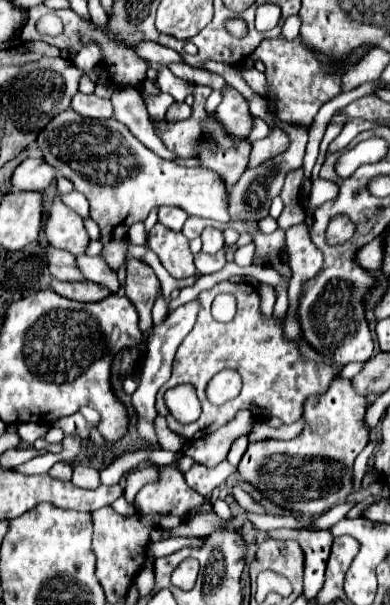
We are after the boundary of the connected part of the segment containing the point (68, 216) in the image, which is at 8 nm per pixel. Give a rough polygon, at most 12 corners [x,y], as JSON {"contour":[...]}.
{"contour":[[59,199],[45,233],[53,247],[75,257],[91,241],[83,219]]}

